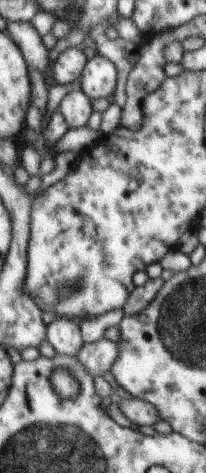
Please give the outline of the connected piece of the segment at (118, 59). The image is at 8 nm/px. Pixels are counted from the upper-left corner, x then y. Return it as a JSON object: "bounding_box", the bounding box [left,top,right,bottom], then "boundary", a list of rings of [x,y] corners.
{"bounding_box":[87,24,141,108],"boundary":[[[100,24],[89,29],[87,35],[96,43],[98,55],[109,59],[116,66],[117,86],[112,98],[123,108],[128,97],[126,93],[127,79],[129,73],[138,65],[141,50],[135,43],[122,37],[109,39],[106,36],[106,29],[106,25]]]}

